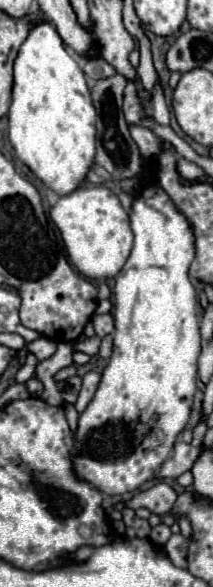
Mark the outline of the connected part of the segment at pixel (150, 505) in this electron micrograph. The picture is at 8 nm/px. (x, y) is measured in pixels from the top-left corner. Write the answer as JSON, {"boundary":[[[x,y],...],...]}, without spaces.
{"boundary":[[[158,482],[152,488],[142,490],[136,496],[132,496],[126,502],[126,506],[132,508],[132,510],[136,510],[136,508],[148,508],[150,512],[162,516],[162,514],[166,514],[166,512],[172,510],[174,502],[176,502],[176,492],[168,484]]]}

